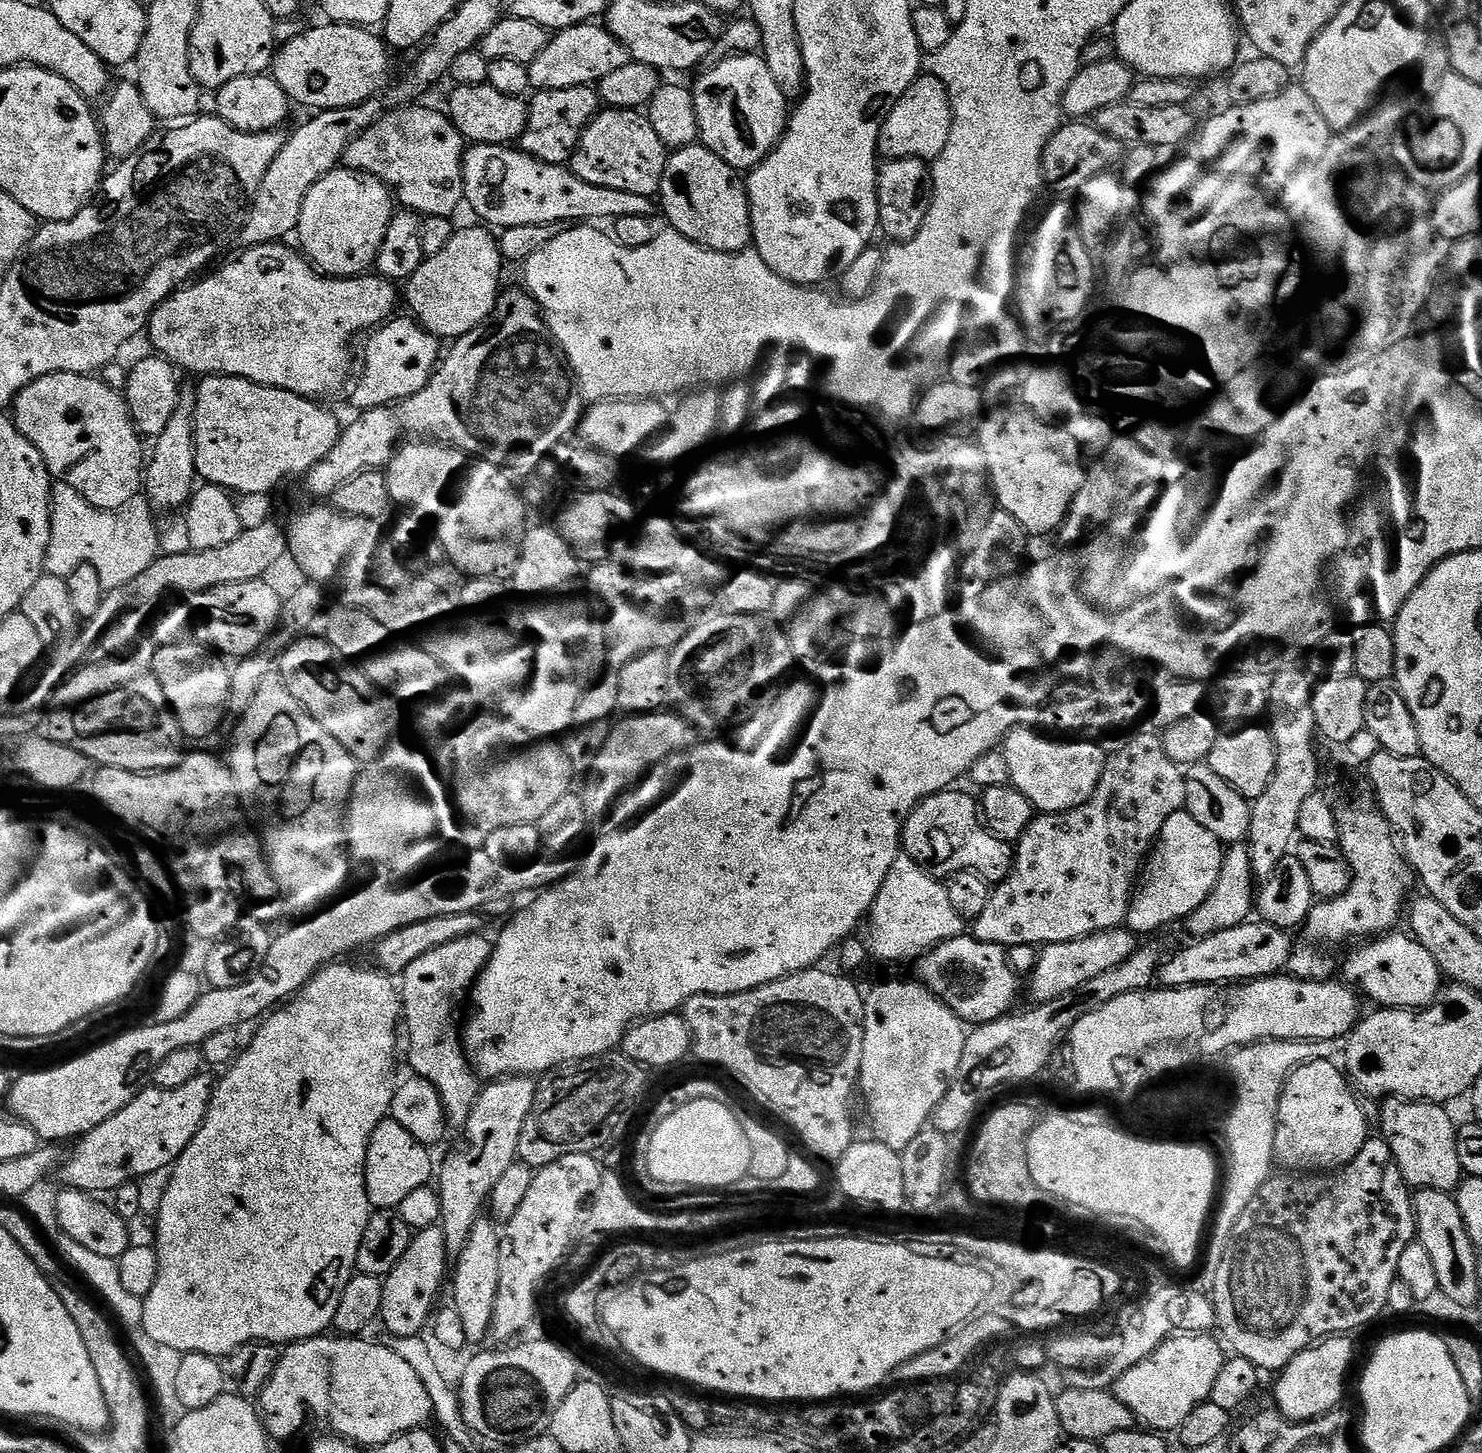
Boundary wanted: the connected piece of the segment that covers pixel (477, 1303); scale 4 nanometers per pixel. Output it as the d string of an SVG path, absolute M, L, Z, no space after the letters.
M482 1218L474 1226L474 1230L470 1230L470 1242L466 1242L462 1254L455 1259L454 1275L450 1280L451 1303L458 1310L458 1314L462 1314L466 1338L472 1346L479 1340L489 1339L494 1318L494 1302L498 1298L498 1254L502 1232L491 1222L493 1223L491 1219Z

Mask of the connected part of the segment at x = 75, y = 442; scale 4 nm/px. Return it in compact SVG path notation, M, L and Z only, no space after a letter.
M55 372L23 388L16 396L15 408L16 428L36 447L38 454L42 454L49 474L59 483L78 490L78 494L82 494L87 502L102 511L116 512L130 499L141 495L146 448L140 445L142 437L128 412L128 401L121 393L106 386L103 379L92 374L79 376L73 372Z

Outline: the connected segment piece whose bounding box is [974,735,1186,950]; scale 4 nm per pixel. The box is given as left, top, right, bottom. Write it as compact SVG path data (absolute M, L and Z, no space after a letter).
M1159 735L1135 736L1131 737L1133 740L1129 744L1122 745L1113 756L1111 753L1105 759L1102 778L1098 782L1094 794L1085 804L1069 812L1040 814L1033 819L1024 837L1015 845L1011 874L1007 880L993 887L992 897L986 906L986 910L982 910L982 914L974 922L974 928L976 928L974 929L974 935L977 940L990 942L991 944L1001 944L1006 950L1023 944L1043 946L1045 944L1057 944L1058 942L1074 942L1087 936L1093 936L1096 932L1111 932L1113 928L1121 927L1127 921L1128 904L1132 900L1132 893L1155 842L1160 837L1162 826L1166 826L1166 818L1170 818L1170 814L1181 811L1186 802L1185 769L1181 765L1174 763L1170 758L1170 754L1166 754L1163 739Z

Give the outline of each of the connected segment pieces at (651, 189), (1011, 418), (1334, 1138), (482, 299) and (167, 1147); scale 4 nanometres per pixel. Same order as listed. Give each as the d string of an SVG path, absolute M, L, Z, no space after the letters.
M608 108L597 112L596 117L584 127L570 167L582 182L652 198L659 193L669 155L669 149L665 148L662 138L654 134L654 126L650 126L643 111Z
M999 408L979 421L978 437L995 503L1014 514L1029 537L1055 533L1084 481L1086 468L1080 465L1081 450L1063 427L1042 423L1027 408Z
M1309 1059L1301 1068L1295 1068L1284 1083L1276 1115L1274 1146L1276 1160L1293 1173L1335 1173L1354 1162L1370 1138L1357 1093L1349 1077L1337 1068L1328 1060Z
M457 227L450 243L438 254L425 258L422 266L418 266L406 281L407 311L426 331L445 341L448 339L448 342L464 336L482 323L494 310L502 291L500 271L506 268L506 261L500 255L500 241L487 227L479 227Z
M201 1074L186 1082L186 1086L178 1086L178 1090L145 1088L122 1111L75 1141L76 1149L69 1156L67 1153L58 1176L69 1189L112 1194L123 1184L140 1178L136 1176L152 1176L163 1168L171 1169L186 1146L194 1142L194 1134L198 1134L208 1113L213 1087L213 1077Z

